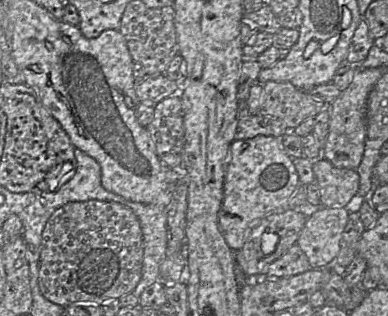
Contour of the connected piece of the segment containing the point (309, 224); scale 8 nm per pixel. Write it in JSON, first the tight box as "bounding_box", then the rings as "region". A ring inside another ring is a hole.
{"bounding_box":[296,206,349,268],"region":[[[322,206],[309,212],[296,244],[307,256],[311,268],[334,268],[349,213],[347,207]]]}

